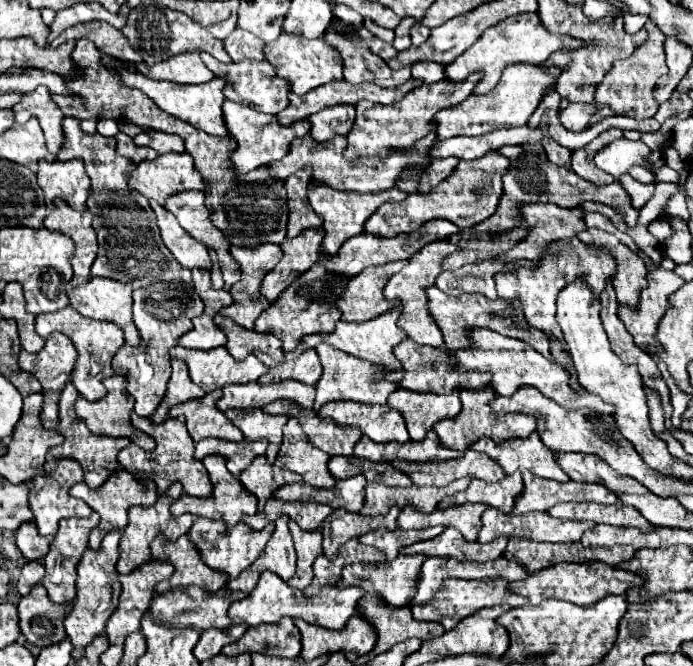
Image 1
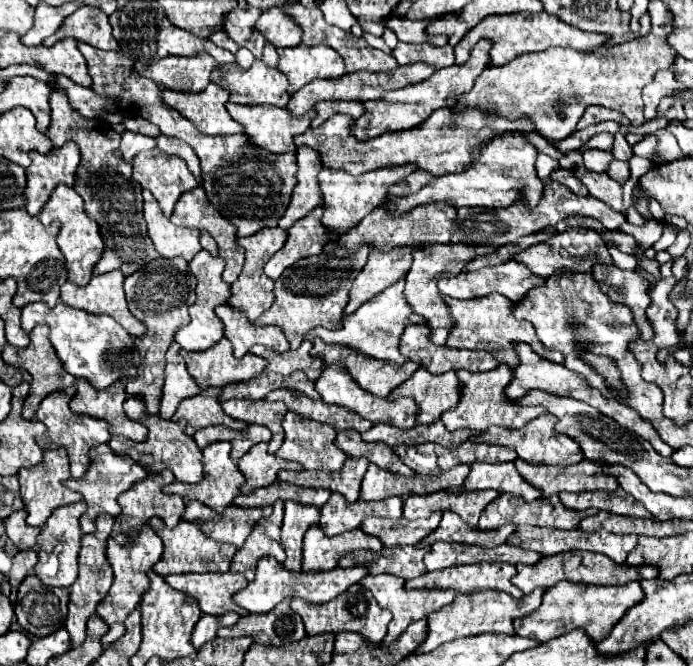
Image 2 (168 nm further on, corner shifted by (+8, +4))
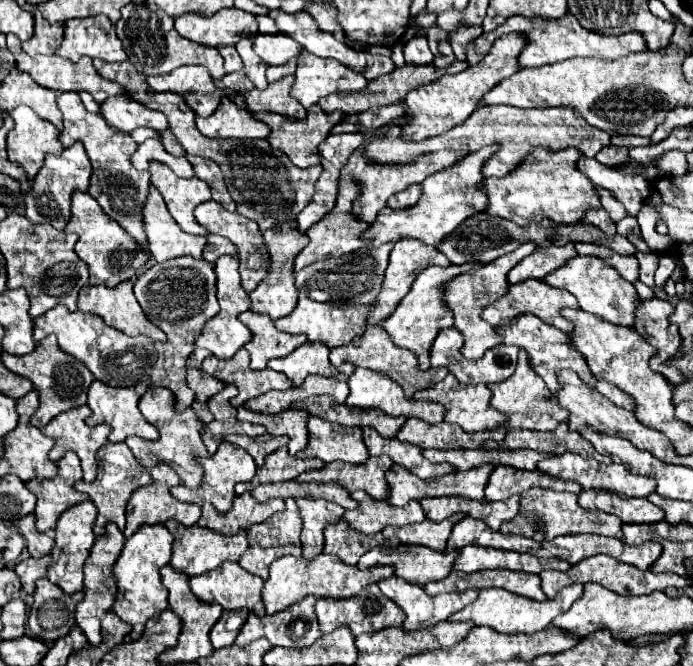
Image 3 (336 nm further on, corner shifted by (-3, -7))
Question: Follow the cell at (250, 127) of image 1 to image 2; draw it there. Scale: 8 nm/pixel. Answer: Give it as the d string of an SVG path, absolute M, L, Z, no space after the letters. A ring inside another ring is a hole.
M227 102L229 114L245 128L249 140L273 154L295 152L297 146L293 142L295 134L291 130L293 116L287 108L277 108L271 104L261 106L241 106Z

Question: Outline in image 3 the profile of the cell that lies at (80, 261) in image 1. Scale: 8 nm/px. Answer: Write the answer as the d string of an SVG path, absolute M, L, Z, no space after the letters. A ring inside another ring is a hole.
M76 191L72 195L70 211L72 211L72 217L64 231L78 233L78 243L74 251L90 269L90 285L116 287L116 283L132 279L136 269L146 263L146 253L138 247L138 243L126 231L122 231L122 227L114 219L108 219L108 215L100 211L100 205L96 203L96 199L92 199L88 193Z

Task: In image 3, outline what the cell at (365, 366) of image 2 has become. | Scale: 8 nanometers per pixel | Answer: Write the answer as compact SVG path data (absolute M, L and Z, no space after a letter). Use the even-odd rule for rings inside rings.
M376 325L376 327L366 327L366 333L364 333L362 337L356 337L356 339L348 345L348 353L345 349L346 347L343 346L331 349L329 359L334 367L342 365L346 357L346 363L352 363L354 367L364 367L364 369L372 369L372 371L386 373L392 381L396 381L396 383L402 387L406 399L410 399L410 397L414 395L414 391L432 387L434 383L442 381L442 379L448 375L448 371L444 371L444 367L442 367L442 369L416 371L416 357L412 357L410 351L406 351L406 349L402 349L402 347L396 347L396 345L388 339L388 335L384 333L384 329L380 329L378 325Z

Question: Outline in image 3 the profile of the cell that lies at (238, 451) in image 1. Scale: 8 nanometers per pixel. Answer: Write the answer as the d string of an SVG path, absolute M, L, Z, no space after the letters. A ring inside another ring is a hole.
M268 433L262 435L262 437L256 437L256 439L246 437L246 435L228 435L228 437L224 437L224 441L230 441L238 447L246 449L254 457L256 467L262 467L266 455L270 455L272 451L288 445L288 437L272 437Z

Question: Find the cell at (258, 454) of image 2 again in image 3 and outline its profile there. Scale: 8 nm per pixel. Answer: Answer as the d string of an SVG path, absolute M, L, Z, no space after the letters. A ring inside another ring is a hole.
M284 447L266 457L264 465L256 471L256 477L246 485L246 489L254 489L256 485L264 485L264 483L292 481L304 471L316 471L322 467L324 463L320 463L320 459L298 459L298 457L288 455Z

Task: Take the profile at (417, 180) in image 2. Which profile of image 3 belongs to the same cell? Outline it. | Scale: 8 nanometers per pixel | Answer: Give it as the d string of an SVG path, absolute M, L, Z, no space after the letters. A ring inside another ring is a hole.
M410 185L406 191L400 191L396 195L392 195L388 199L388 207L394 207L394 209L404 209L404 207L412 207L418 203L422 195L422 185Z

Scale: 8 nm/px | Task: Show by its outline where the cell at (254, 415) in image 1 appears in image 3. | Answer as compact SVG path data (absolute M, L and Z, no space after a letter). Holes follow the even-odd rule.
M238 407L236 417L242 423L248 421L248 423L264 425L270 435L288 435L290 437L290 443L288 443L290 455L296 455L308 443L308 431L306 431L308 413L302 409L284 409L274 415L262 415L262 413L254 413L244 407Z

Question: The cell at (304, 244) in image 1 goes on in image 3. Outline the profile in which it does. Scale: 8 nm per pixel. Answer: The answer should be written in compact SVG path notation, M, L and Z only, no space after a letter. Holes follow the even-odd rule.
M344 179L342 185L340 185L340 193L338 193L338 199L336 199L336 207L324 217L320 219L320 223L312 225L312 229L306 233L308 235L308 245L300 251L300 255L296 257L294 261L294 271L300 271L304 269L306 265L312 265L316 261L324 261L324 259L330 259L330 257L342 257L344 253L350 253L350 251L356 251L360 247L366 247L366 243L360 239L360 235L368 229L368 223L360 223L358 219L352 219L350 217L350 207L352 207L352 201L356 199L358 195L358 187L352 179Z

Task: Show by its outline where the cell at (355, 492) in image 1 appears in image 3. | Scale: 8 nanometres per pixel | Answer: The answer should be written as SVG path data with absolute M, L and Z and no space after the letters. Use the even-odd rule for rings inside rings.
M386 455L370 457L364 465L348 465L348 463L328 463L326 465L326 481L338 483L346 491L366 491L374 501L384 501L388 495L384 483L384 471L392 467L392 459Z

